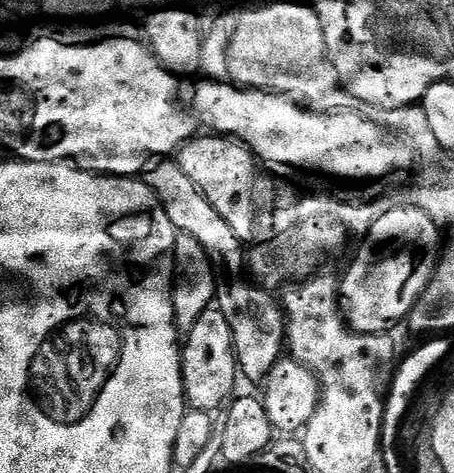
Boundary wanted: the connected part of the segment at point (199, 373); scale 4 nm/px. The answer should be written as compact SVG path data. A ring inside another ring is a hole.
M210 310L201 316L187 334L186 340L189 341L183 344L181 373L188 407L195 412L216 413L216 408L226 407L227 401L234 395L233 387L239 381L237 351L233 345L231 326L227 326L227 318L223 318L221 311Z

